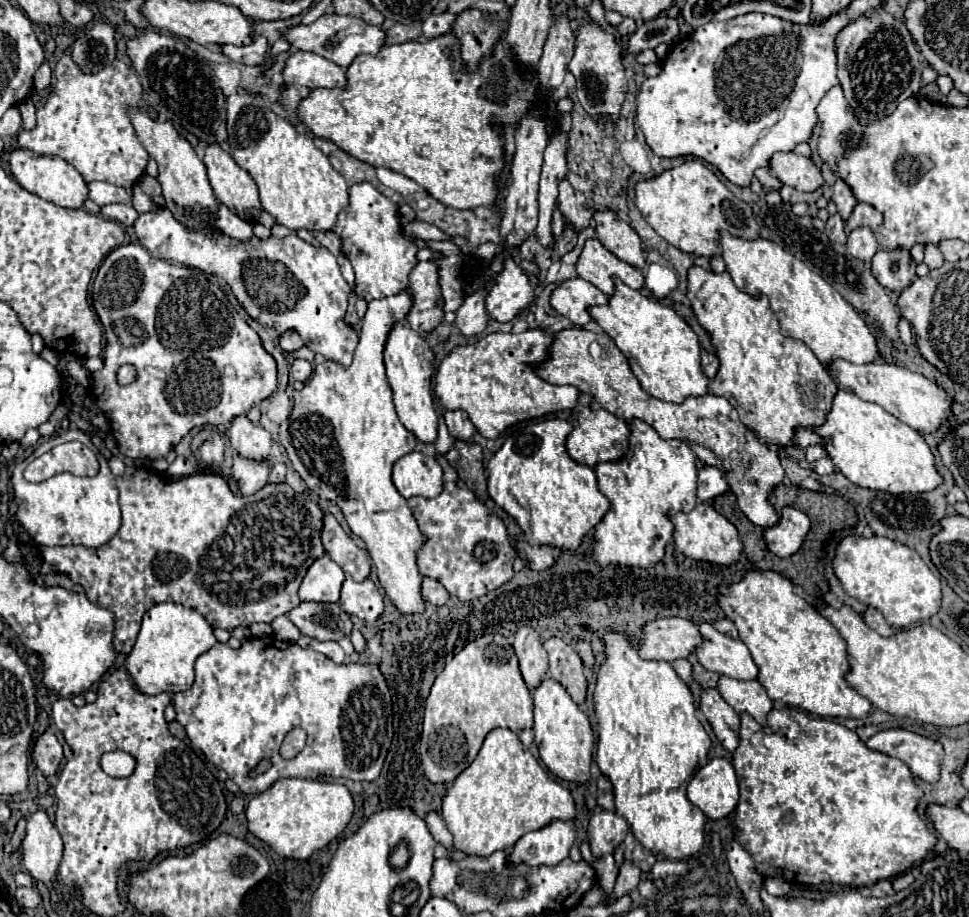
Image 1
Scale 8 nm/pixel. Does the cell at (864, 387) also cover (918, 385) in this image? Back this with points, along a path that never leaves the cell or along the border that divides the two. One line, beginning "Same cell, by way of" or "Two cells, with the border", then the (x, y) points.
Same cell, by way of (891, 386)

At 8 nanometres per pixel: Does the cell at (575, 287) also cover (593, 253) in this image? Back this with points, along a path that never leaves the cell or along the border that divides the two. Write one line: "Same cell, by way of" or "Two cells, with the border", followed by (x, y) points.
Two cells, with the border (578, 277), (583, 278), (588, 282), (591, 282), (596, 288), (599, 288), (602, 292), (604, 292), (604, 294), (606, 294), (606, 296), (609, 297)

